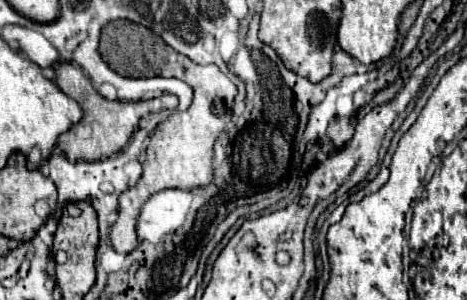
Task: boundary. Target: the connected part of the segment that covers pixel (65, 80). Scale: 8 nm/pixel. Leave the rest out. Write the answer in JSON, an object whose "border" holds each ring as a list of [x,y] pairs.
{"border":[[[60,61],[54,69],[56,69],[58,87],[62,87],[62,91],[66,95],[70,95],[74,101],[78,101],[80,107],[84,109],[84,117],[74,127],[70,127],[70,131],[66,131],[58,137],[58,147],[64,151],[66,159],[70,159],[70,161],[98,161],[98,159],[112,157],[112,155],[120,153],[130,143],[130,139],[138,127],[138,121],[147,114],[164,109],[173,110],[172,115],[184,113],[176,111],[178,99],[172,94],[163,94],[158,98],[136,101],[136,103],[108,101],[92,87],[90,79],[84,75],[84,71],[80,67],[66,63],[66,61]]]}

